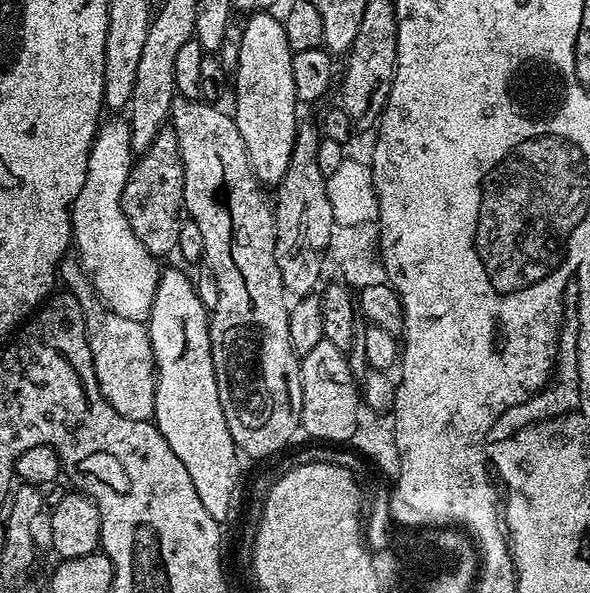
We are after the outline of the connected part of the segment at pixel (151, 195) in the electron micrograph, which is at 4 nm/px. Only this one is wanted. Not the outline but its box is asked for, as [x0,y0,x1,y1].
[120,128,186,259]

